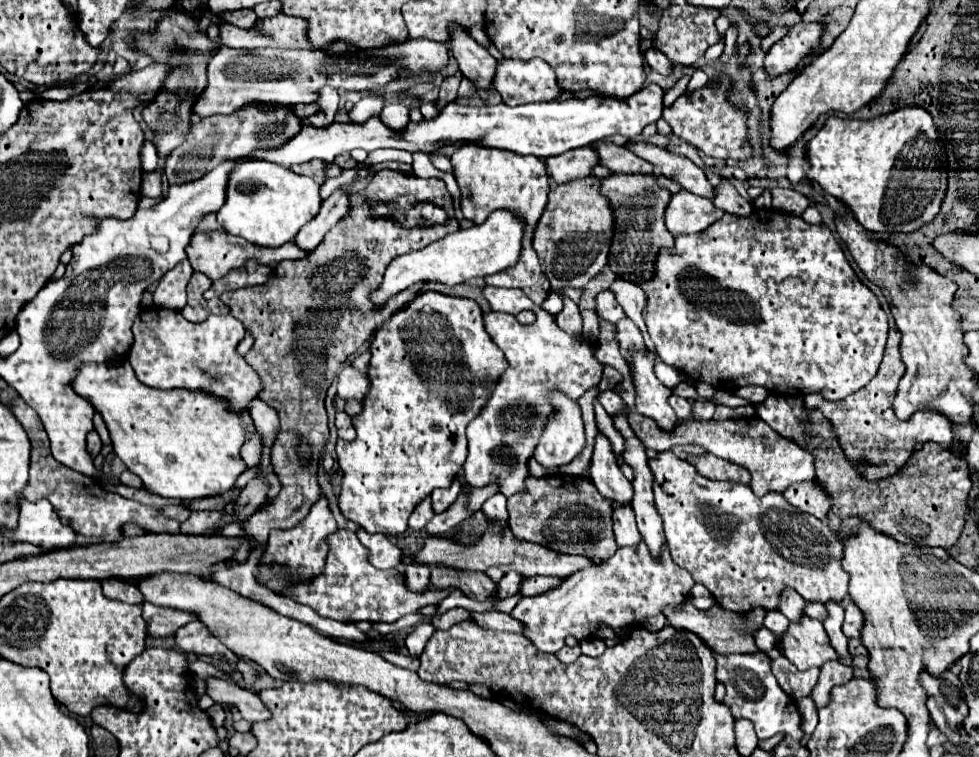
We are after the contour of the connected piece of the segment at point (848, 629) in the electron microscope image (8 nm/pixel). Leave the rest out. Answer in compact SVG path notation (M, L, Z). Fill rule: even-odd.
M847 602L847 606L845 606L845 636L847 638L859 638L861 624L863 624L861 610L853 602Z

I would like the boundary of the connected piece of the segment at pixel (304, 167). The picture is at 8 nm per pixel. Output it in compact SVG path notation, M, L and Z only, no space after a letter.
M309 160L305 164L299 164L293 168L297 174L303 174L303 176L309 176L313 178L317 184L323 184L325 182L325 174L323 174L323 160Z

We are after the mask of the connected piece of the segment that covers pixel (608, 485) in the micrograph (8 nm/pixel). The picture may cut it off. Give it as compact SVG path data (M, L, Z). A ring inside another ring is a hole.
M597 432L595 436L595 450L593 450L593 460L589 470L591 470L593 484L605 498L621 504L631 502L633 498L631 482L623 476L617 464L617 456L611 448L611 442L603 432Z

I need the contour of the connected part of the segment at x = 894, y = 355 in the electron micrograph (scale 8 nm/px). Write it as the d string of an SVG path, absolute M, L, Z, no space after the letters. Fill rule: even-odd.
M897 328L889 330L889 338L887 338L887 346L885 346L885 354L883 354L883 362L879 366L877 376L871 380L871 384L867 384L865 388L861 388L859 392L843 398L841 402L829 402L819 394L809 394L805 398L807 410L819 408L823 412L825 418L829 418L837 430L837 436L845 448L845 452L853 458L867 458L871 460L873 468L861 468L863 476L869 480L881 480L885 476L891 476L895 470L899 470L909 454L933 440L939 442L943 446L951 444L951 420L947 420L947 416L939 416L939 412L915 412L915 416L911 416L911 420L899 420L891 408L891 400L895 398L899 380L903 376L903 362L899 356L899 342L901 342L901 332Z

